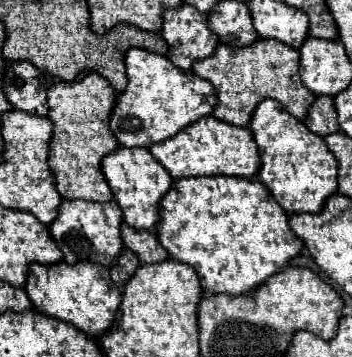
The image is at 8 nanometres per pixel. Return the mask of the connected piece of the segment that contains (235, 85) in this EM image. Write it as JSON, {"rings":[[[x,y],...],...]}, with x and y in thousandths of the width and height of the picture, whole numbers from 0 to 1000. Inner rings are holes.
{"rings":[[[739,106],[716,129],[688,134],[625,123],[608,157],[551,174],[545,196],[568,218],[602,230],[619,258],[619,291],[608,303],[608,325],[665,353],[705,353],[716,314],[750,275],[778,275],[801,286],[835,331],[864,336],[875,303],[898,275],[881,252],[869,252],[869,241],[858,241],[858,224],[847,218],[847,140],[773,106],[756,112]],[[869,263],[875,263],[875,297],[869,297]]]}

